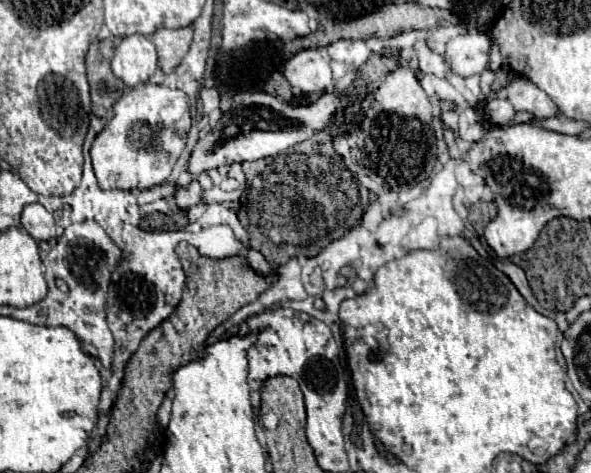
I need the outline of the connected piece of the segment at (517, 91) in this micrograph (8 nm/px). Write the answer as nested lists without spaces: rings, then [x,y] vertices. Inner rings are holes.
[[[517,78],[511,82],[509,102],[515,106],[515,110],[527,110],[537,118],[549,118],[557,114],[557,106],[551,102],[551,98],[529,78]]]

